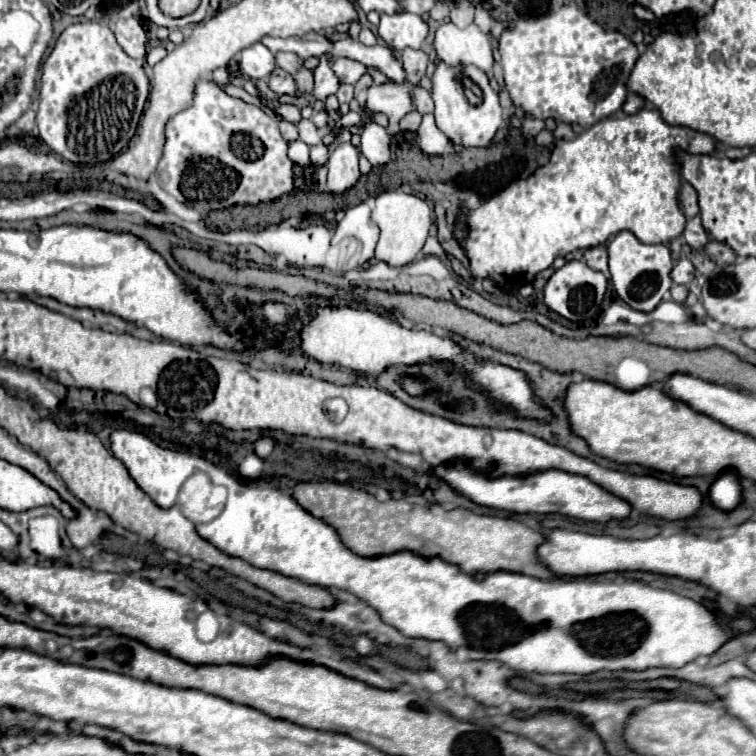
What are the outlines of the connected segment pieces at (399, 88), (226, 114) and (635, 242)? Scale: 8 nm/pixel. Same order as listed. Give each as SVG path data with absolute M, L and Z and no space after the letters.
M408 80L404 82L386 82L386 84L372 84L366 98L368 112L384 112L390 120L388 132L398 132L398 122L404 114L414 110L414 92Z
M200 80L196 84L192 106L168 120L166 146L156 174L158 172L162 190L166 190L178 202L204 214L236 204L270 202L290 194L296 188L296 164L288 158L288 142L282 138L278 122L260 106L230 98L212 80Z
M620 232L608 244L608 264L610 278L616 294L632 308L650 312L662 302L664 294L670 290L670 270L672 258L666 244L644 244L632 232Z

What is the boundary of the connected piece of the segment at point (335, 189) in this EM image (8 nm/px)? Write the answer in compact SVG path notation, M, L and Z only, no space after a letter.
M348 142L338 146L328 160L328 192L342 194L360 180L358 150Z

